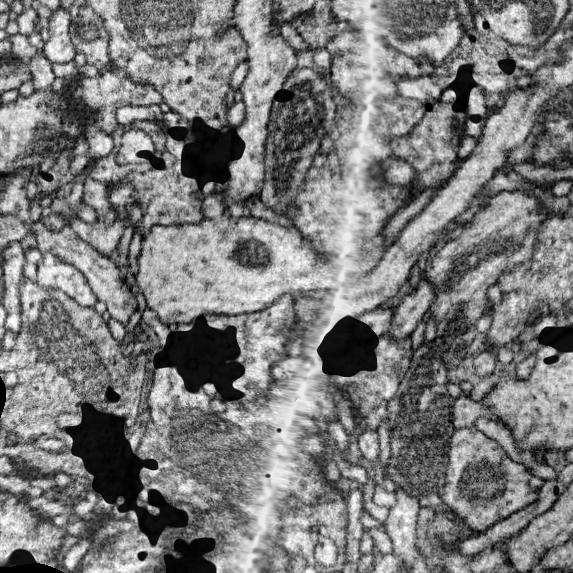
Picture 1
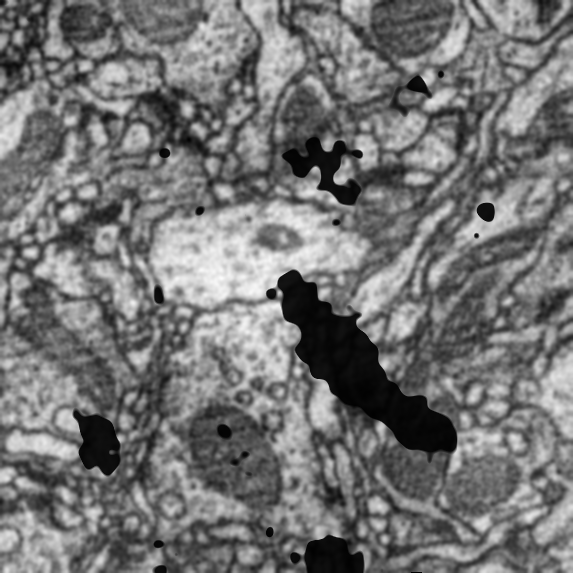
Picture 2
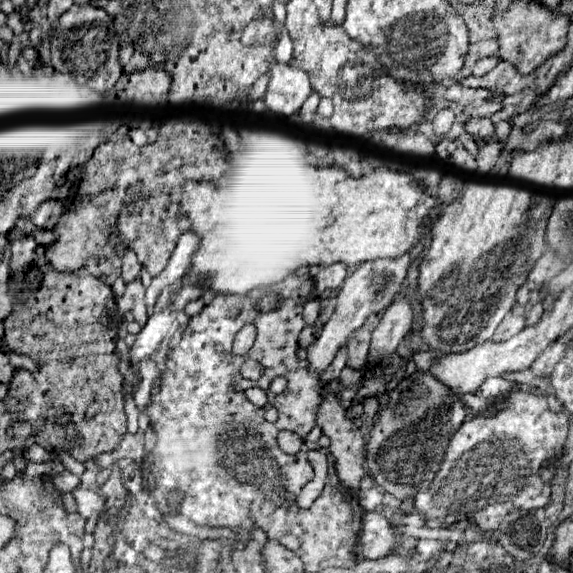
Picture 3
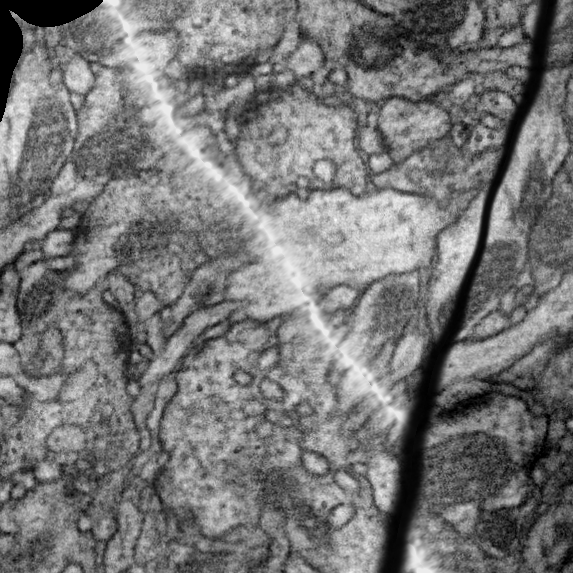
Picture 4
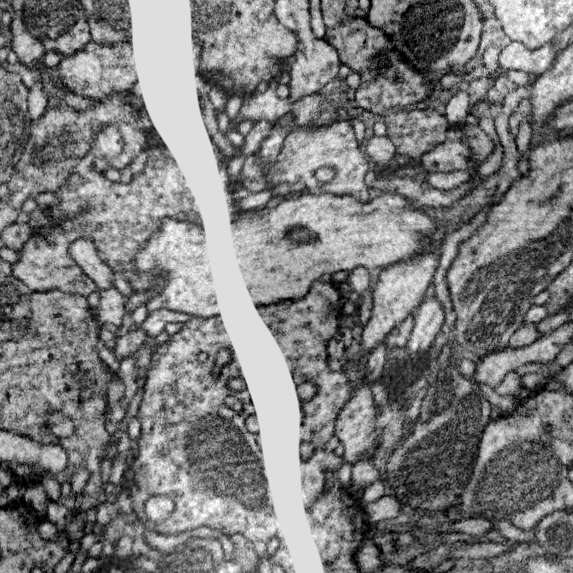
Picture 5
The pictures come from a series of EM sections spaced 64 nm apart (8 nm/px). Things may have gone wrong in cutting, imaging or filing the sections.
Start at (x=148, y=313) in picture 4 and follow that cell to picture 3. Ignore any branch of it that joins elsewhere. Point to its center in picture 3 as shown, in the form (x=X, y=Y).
(x=132, y=270)

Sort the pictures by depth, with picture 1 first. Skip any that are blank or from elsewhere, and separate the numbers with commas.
1, 2, 5, 3, 4

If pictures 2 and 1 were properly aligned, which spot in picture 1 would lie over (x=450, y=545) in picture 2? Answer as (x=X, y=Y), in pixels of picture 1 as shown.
(x=454, y=542)

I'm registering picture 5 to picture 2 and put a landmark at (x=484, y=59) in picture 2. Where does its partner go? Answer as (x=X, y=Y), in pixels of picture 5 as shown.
(x=494, y=64)

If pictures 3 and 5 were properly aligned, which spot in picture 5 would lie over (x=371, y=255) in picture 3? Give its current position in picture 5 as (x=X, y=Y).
(x=391, y=266)

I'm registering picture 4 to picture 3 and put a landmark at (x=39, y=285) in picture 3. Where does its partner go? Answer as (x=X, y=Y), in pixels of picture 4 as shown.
(x=48, y=309)

